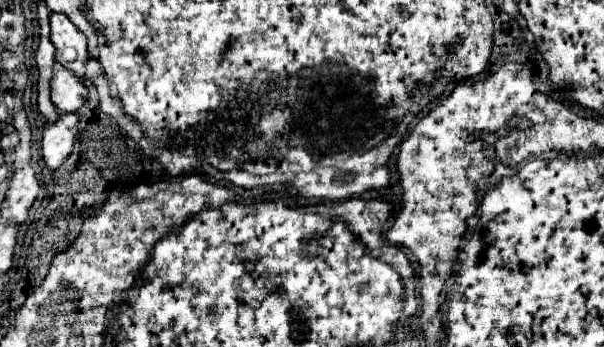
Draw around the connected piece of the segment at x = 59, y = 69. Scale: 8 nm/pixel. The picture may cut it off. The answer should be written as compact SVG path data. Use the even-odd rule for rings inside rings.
M56 66L52 78L52 102L60 112L78 112L88 98L88 88L64 66Z

